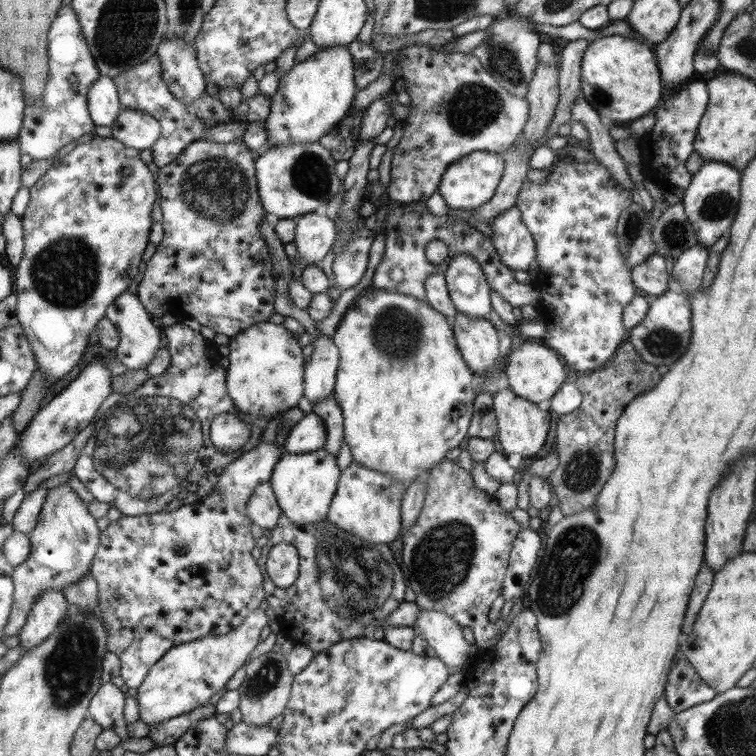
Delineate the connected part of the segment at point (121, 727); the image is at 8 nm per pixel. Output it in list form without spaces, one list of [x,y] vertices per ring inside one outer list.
[[[112,681],[103,682],[96,696],[89,702],[88,716],[103,729],[112,729],[124,739],[128,737],[123,713],[127,697]]]

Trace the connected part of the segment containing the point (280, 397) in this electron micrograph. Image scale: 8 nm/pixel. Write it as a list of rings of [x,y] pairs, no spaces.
[[[260,322],[250,326],[241,334],[230,339],[230,367],[228,372],[228,391],[234,406],[252,416],[281,416],[291,408],[298,406],[298,400],[305,394],[304,354],[296,338],[283,325]]]

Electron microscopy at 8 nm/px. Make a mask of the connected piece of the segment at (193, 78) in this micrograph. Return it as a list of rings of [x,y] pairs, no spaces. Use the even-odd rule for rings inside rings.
[[[164,38],[156,55],[161,60],[166,86],[174,98],[190,105],[204,95],[207,80],[193,44],[181,38]]]

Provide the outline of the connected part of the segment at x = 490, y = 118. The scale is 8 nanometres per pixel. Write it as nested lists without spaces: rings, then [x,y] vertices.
[[[409,44],[404,48],[400,48],[402,53],[398,55],[398,58],[394,62],[399,68],[398,74],[400,78],[408,81],[408,88],[406,92],[410,96],[410,104],[407,106],[409,109],[409,115],[404,122],[402,122],[398,137],[394,142],[394,154],[391,161],[391,182],[387,187],[387,192],[389,194],[389,200],[394,202],[410,203],[410,202],[425,202],[428,198],[432,197],[434,193],[441,186],[442,177],[445,176],[446,169],[449,168],[453,162],[460,161],[462,157],[468,156],[470,153],[474,152],[490,152],[496,154],[504,154],[505,150],[512,149],[516,146],[518,140],[520,139],[523,130],[525,130],[525,125],[529,119],[529,109],[528,102],[526,98],[518,98],[510,94],[510,91],[507,91],[505,87],[498,82],[497,78],[489,73],[484,66],[481,66],[481,62],[472,54],[464,54],[463,52],[443,52],[443,50],[436,49],[428,44]]]

